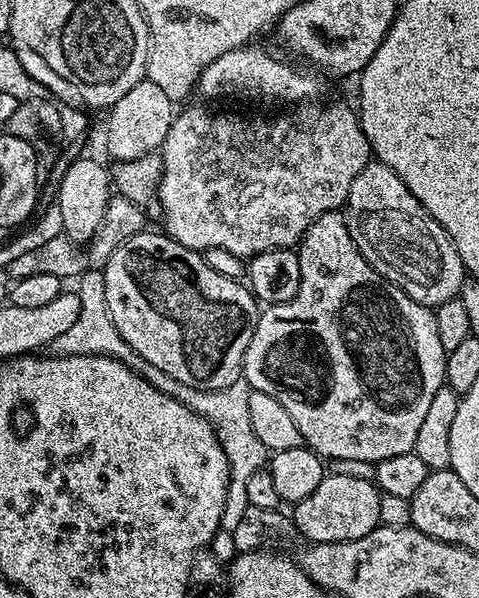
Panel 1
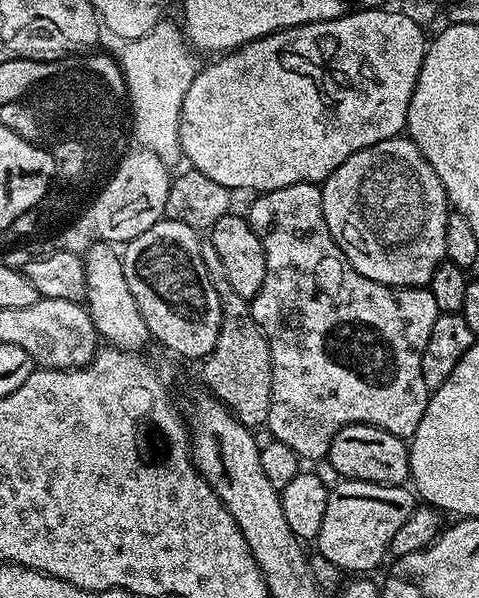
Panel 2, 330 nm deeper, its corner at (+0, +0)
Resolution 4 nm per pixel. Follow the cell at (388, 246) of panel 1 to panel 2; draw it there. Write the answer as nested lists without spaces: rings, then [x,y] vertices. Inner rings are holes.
[[[403,135],[383,140],[366,150],[358,150],[338,170],[331,172],[320,188],[322,214],[334,242],[346,254],[350,266],[366,278],[387,288],[423,288],[428,285],[434,270],[446,260],[446,218],[450,211],[448,195],[444,193],[438,174],[426,162],[422,150]]]

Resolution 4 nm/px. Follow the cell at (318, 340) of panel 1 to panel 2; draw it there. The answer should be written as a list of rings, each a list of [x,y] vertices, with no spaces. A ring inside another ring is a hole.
[[[317,185],[286,186],[282,190],[257,195],[253,200],[256,201],[249,206],[248,212],[246,211],[246,218],[258,234],[262,250],[266,250],[266,282],[262,282],[262,290],[258,290],[258,294],[250,303],[254,318],[266,334],[270,346],[272,401],[266,428],[267,431],[272,431],[271,439],[290,446],[290,450],[294,450],[294,454],[298,454],[301,461],[317,462],[327,457],[328,444],[335,432],[342,430],[348,424],[372,424],[375,428],[381,428],[395,436],[411,438],[414,430],[418,430],[418,422],[426,410],[430,395],[426,382],[422,382],[422,350],[426,350],[426,342],[430,342],[430,330],[434,330],[434,322],[441,314],[438,302],[434,302],[434,294],[429,292],[427,287],[397,288],[393,291],[385,284],[379,284],[358,274],[358,270],[350,266],[346,254],[342,254],[338,242],[334,242],[330,226],[326,226],[326,218],[322,214],[322,194]]]

